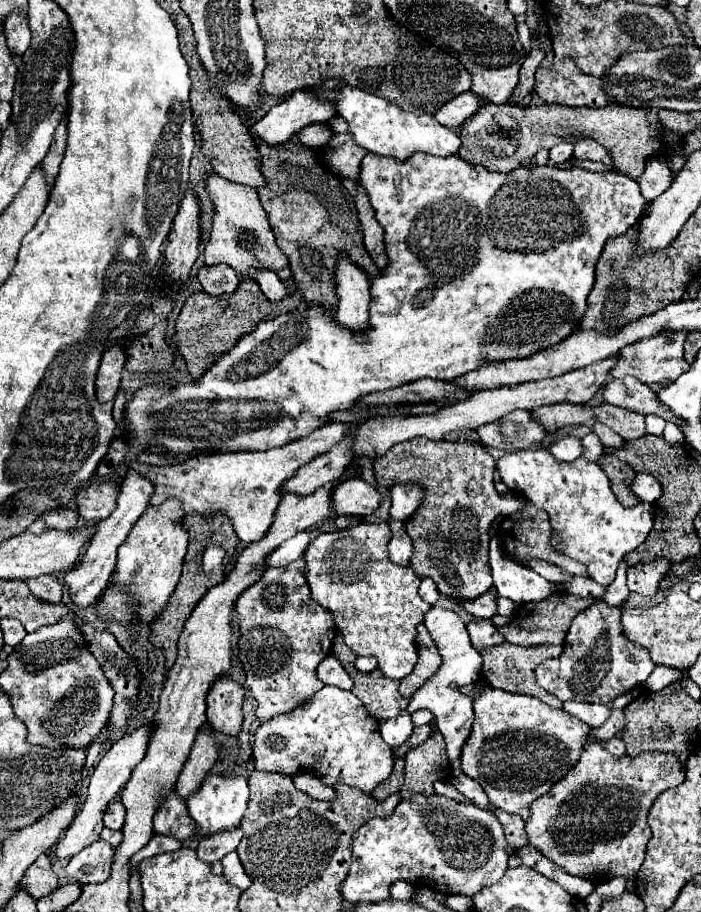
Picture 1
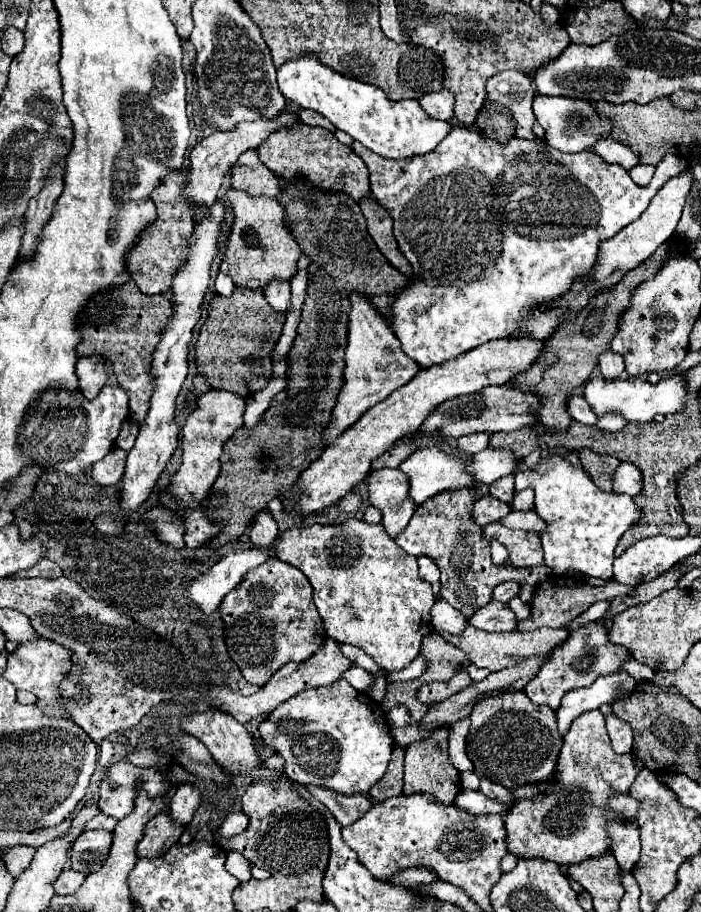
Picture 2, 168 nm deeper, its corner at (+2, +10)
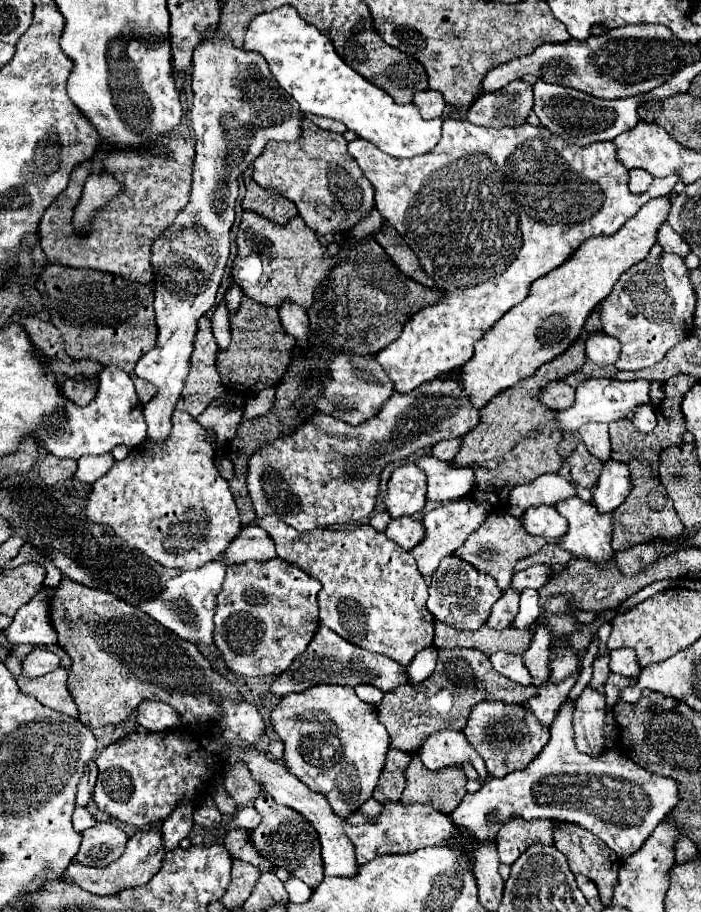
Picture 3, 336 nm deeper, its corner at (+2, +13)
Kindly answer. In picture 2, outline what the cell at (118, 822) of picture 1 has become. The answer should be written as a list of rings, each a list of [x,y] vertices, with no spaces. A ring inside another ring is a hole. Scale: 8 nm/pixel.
[[[120,761],[120,763],[114,763],[102,779],[100,799],[98,799],[100,811],[118,821],[124,819],[134,809],[134,797],[136,797],[134,785],[138,779],[150,781],[150,797],[162,795],[172,787],[156,771],[136,767],[128,761]]]

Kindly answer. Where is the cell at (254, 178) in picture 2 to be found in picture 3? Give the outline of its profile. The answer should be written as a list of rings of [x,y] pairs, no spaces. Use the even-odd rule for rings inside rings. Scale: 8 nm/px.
[[[252,168],[244,172],[244,182],[246,182],[246,196],[242,200],[244,210],[252,210],[260,216],[266,216],[278,226],[286,226],[288,220],[292,220],[298,212],[294,202],[278,194],[276,190],[264,190],[252,180]]]

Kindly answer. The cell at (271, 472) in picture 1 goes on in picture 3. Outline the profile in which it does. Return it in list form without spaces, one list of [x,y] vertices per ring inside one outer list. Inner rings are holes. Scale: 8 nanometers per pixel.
[[[246,526],[238,538],[226,550],[228,564],[244,564],[244,562],[266,562],[276,556],[274,542],[266,530],[260,526]]]

